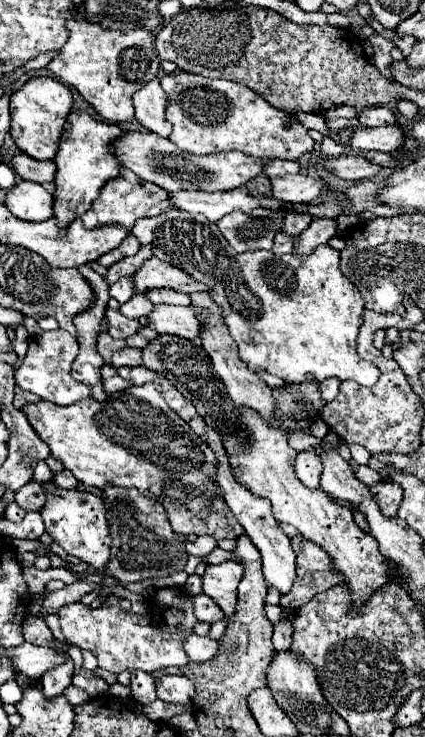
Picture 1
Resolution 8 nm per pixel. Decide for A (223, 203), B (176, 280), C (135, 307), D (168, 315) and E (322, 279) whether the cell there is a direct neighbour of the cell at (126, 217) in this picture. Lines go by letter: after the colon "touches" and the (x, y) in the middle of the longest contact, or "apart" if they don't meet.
A: touches (170, 202)
B: apart
C: apart
D: apart
E: touches (150, 216)

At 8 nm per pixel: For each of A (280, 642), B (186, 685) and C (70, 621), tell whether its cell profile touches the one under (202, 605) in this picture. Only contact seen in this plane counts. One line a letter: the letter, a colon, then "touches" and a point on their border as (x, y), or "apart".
A: apart
B: apart
C: touches (192, 608)

